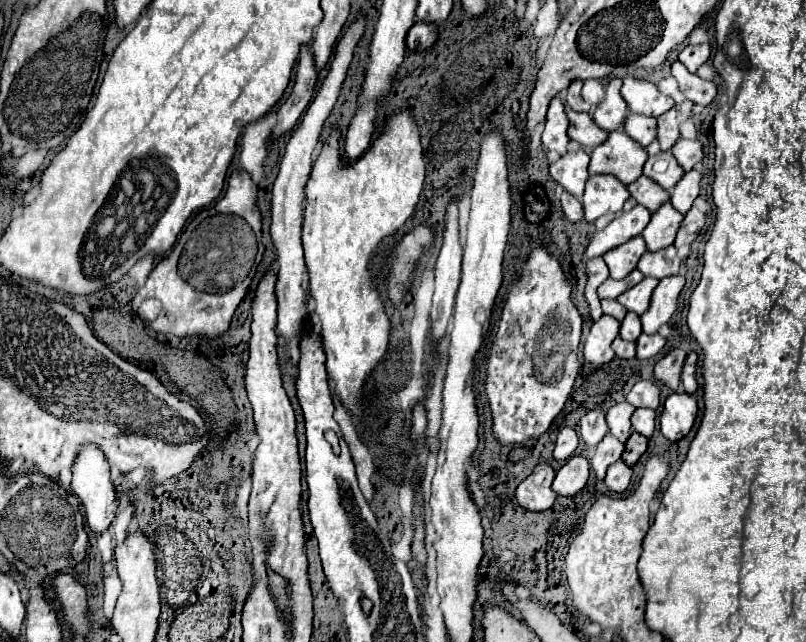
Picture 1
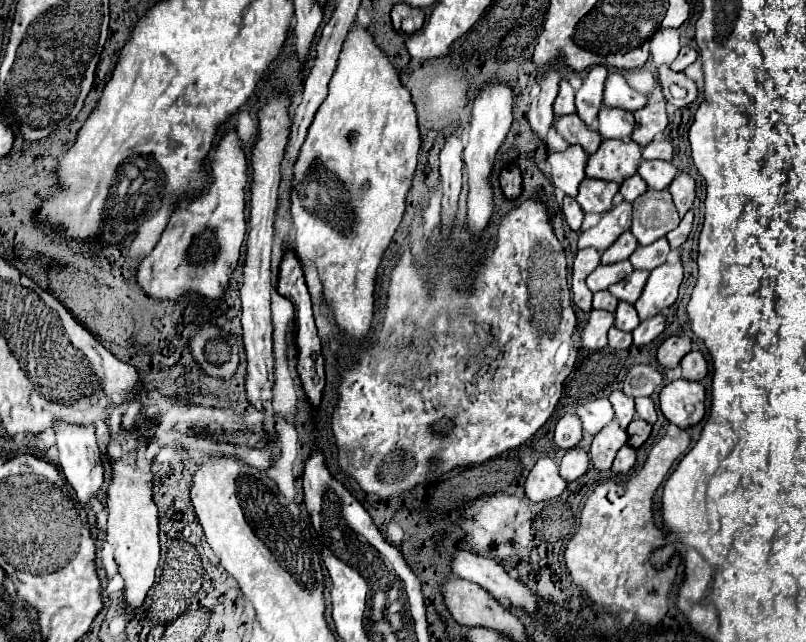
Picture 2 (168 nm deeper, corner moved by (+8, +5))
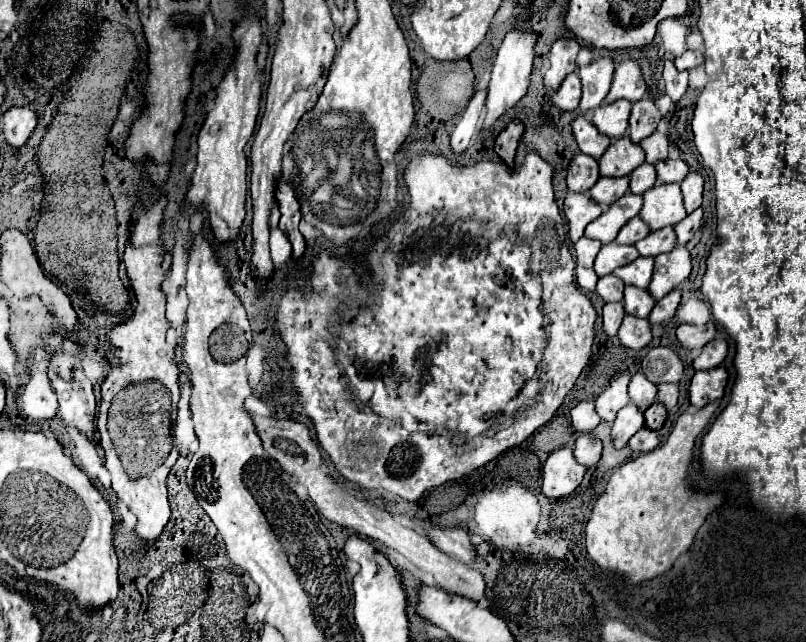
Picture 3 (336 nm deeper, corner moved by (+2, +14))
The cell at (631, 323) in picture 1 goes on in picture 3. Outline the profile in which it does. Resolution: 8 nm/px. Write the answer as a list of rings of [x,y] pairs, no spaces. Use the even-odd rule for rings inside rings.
[[[632,287],[624,289],[624,309],[628,315],[648,317],[648,313],[652,311],[654,305],[656,305],[656,301],[652,301],[652,297],[648,295],[646,289],[632,289]]]

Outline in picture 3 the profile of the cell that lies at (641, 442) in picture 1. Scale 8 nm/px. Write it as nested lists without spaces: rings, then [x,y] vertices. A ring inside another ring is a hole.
[[[654,403],[650,405],[646,411],[644,411],[644,419],[646,419],[646,427],[648,429],[660,429],[664,419],[666,419],[666,409],[660,405],[660,403]]]

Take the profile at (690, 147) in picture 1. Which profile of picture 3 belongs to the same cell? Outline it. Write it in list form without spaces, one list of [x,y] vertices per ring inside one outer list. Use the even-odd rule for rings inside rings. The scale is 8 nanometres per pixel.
[[[652,133],[640,141],[640,147],[646,151],[646,163],[656,163],[668,157],[668,139],[662,133]]]

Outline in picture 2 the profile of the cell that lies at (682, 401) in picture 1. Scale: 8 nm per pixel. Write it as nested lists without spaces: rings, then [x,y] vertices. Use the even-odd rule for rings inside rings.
[[[674,380],[666,384],[660,392],[660,406],[664,416],[680,426],[690,428],[698,424],[706,414],[706,388],[700,382],[690,380]]]

